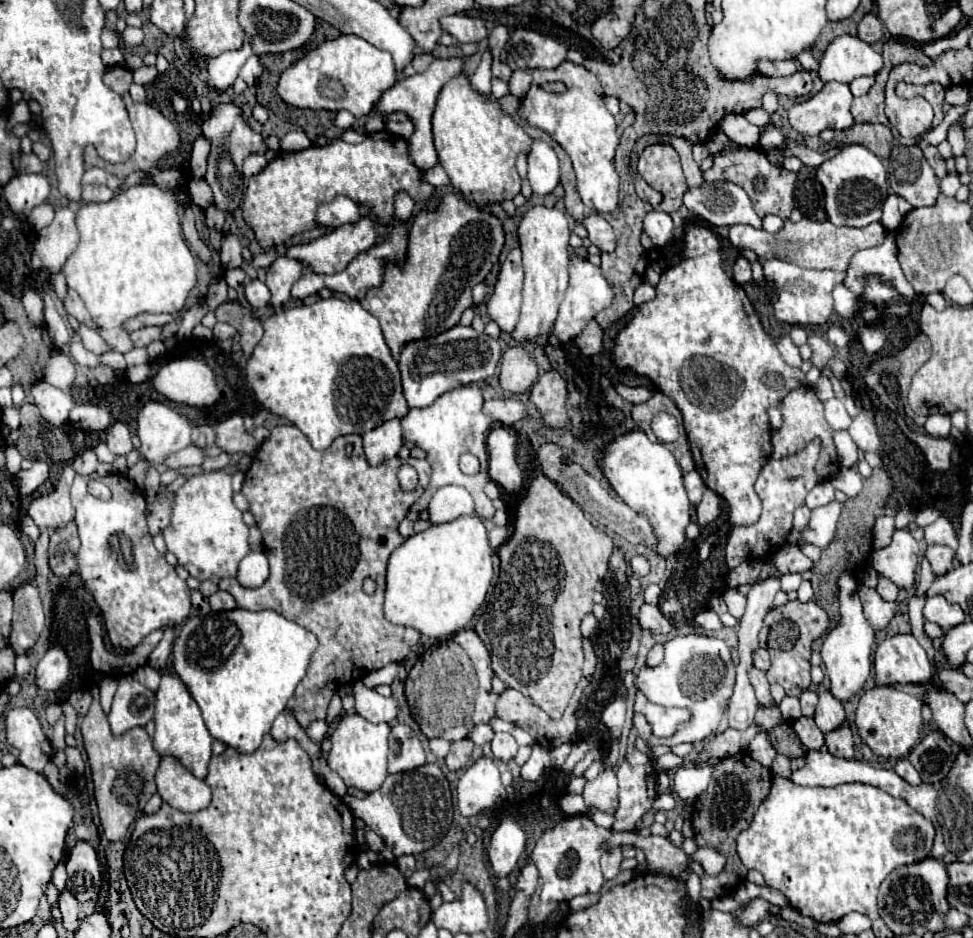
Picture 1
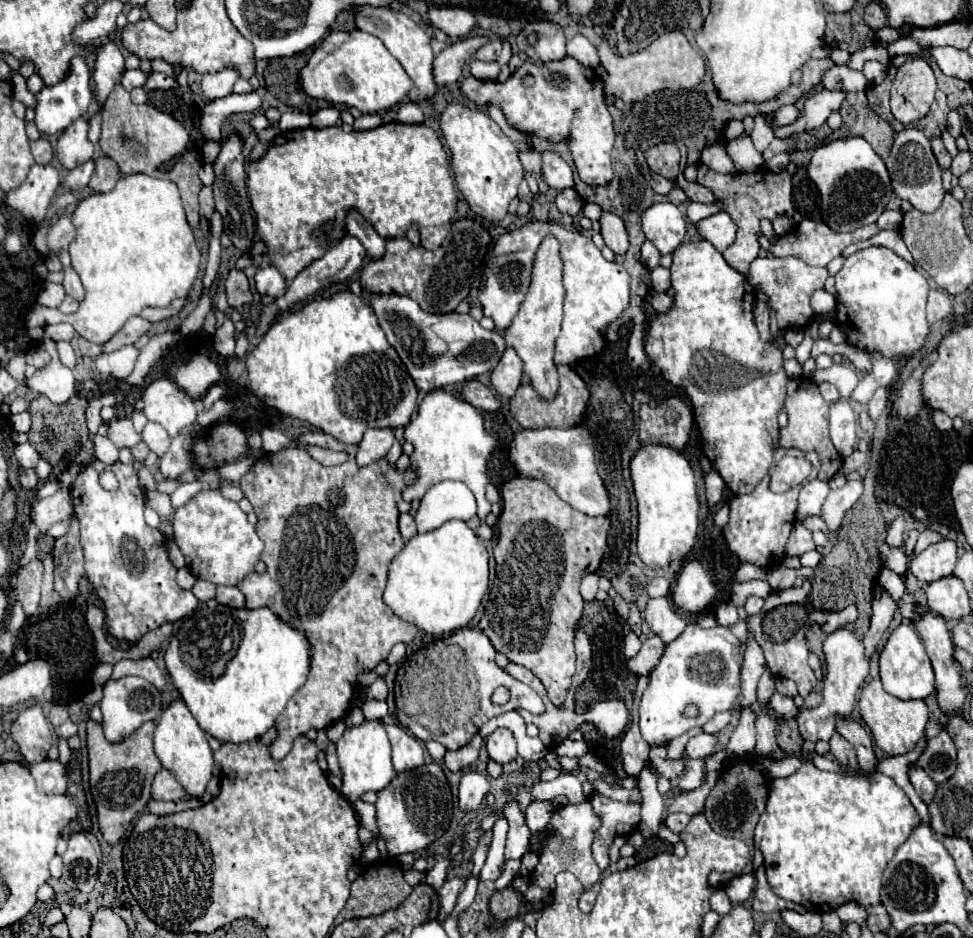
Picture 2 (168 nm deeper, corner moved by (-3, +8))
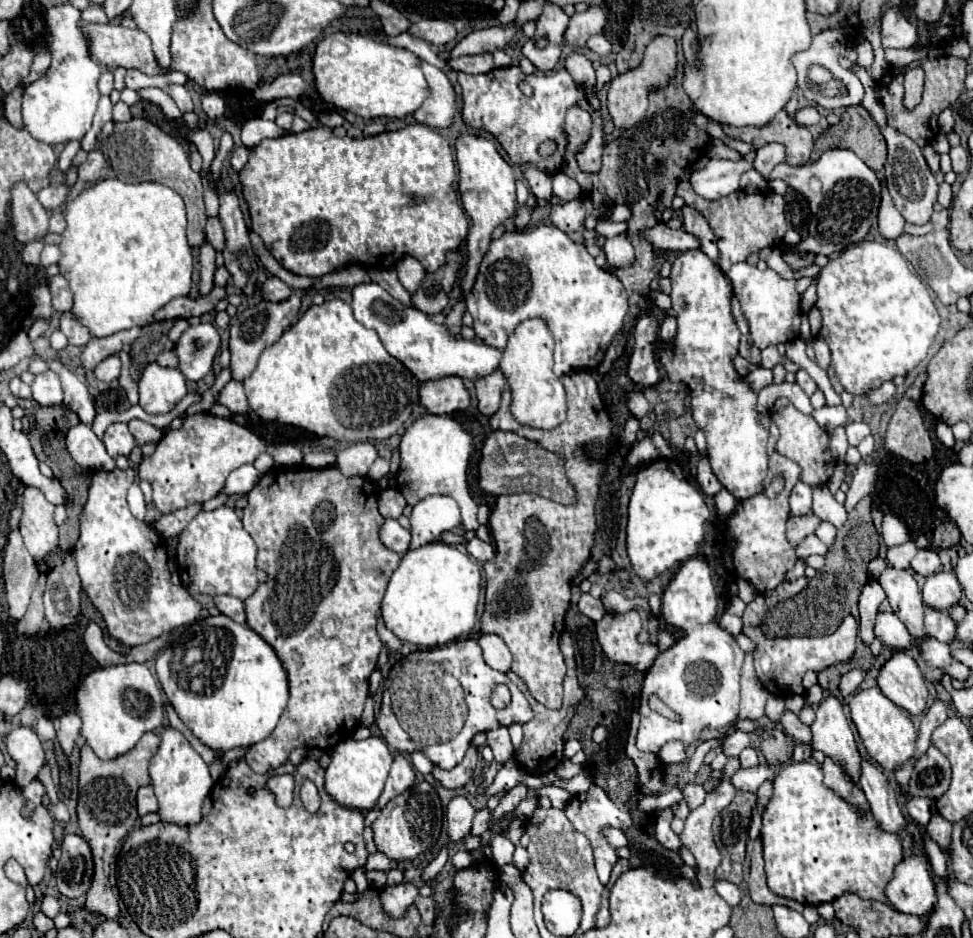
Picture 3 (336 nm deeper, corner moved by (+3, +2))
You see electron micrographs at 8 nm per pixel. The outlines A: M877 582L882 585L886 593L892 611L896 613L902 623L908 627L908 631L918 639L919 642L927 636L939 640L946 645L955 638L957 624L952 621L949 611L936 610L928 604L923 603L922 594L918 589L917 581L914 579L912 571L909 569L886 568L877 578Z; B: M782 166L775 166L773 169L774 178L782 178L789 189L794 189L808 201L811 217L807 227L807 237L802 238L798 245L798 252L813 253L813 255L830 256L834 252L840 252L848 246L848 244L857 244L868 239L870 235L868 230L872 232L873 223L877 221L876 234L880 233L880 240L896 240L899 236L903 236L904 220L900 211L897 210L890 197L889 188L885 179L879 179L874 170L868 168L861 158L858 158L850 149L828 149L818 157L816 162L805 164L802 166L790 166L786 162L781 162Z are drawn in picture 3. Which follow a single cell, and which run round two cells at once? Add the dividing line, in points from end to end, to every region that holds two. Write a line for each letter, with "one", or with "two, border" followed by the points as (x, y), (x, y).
A: two, border (923, 603), (923, 628), (927, 635)
B: two, border (881, 179), (879, 200), (877, 220)

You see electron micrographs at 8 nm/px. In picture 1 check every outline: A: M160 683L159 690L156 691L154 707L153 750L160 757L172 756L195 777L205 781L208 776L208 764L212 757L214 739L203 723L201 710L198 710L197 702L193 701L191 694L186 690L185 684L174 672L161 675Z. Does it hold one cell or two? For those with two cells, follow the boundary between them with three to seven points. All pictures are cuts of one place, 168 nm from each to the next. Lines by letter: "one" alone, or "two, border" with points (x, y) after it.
A: one

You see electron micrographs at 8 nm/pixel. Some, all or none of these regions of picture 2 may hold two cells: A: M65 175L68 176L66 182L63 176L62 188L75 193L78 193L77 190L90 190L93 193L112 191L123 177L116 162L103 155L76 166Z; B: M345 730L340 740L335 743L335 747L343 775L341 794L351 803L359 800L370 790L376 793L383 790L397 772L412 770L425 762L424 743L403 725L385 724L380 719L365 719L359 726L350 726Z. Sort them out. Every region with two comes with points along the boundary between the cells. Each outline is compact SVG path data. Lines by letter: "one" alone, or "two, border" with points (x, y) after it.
A: two, border (95, 159), (95, 168), (87, 183), (88, 189)
B: two, border (386, 724), (384, 727), (390, 742), (390, 761), (396, 772)

